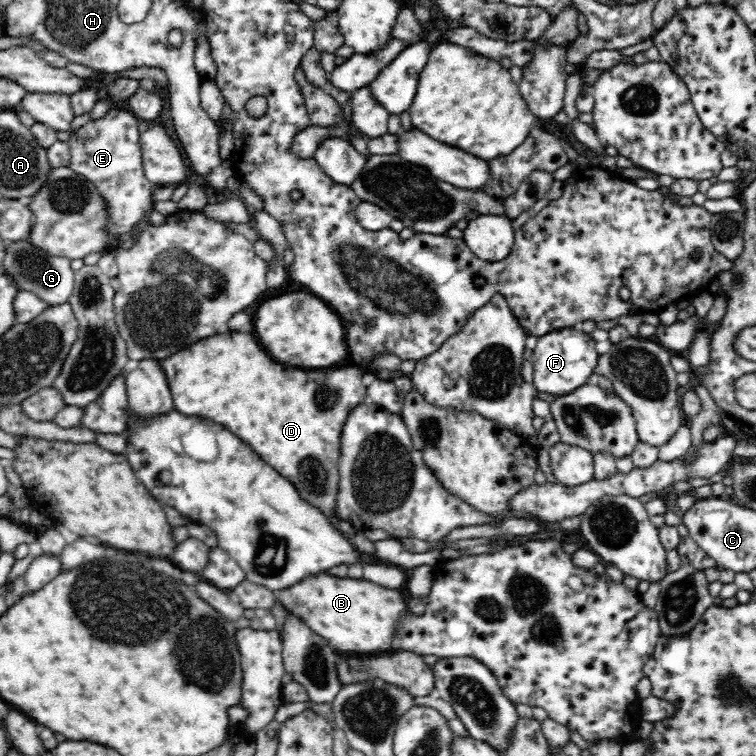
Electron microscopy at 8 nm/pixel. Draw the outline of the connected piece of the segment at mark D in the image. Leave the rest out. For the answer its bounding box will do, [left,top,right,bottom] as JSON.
[160,332,367,522]

